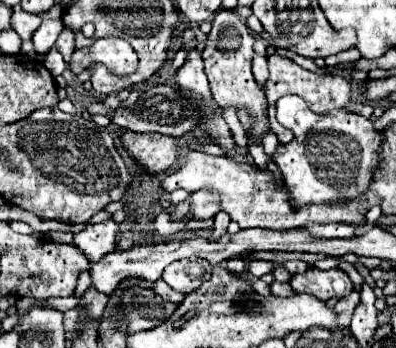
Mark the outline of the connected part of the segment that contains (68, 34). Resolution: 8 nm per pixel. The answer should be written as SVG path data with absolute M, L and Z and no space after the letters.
M63 29L61 31L61 35L59 35L59 39L57 39L57 49L61 51L61 55L63 55L63 59L65 59L65 63L69 63L69 59L71 59L71 53L75 51L75 43L73 43L73 31L71 29Z

